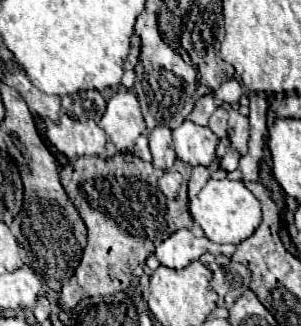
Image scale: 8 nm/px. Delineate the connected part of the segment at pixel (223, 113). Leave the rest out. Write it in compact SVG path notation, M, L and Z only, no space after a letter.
M223 105L217 107L215 113L209 117L209 127L211 131L215 131L215 135L219 135L219 139L227 137L227 119L229 119L229 113Z

